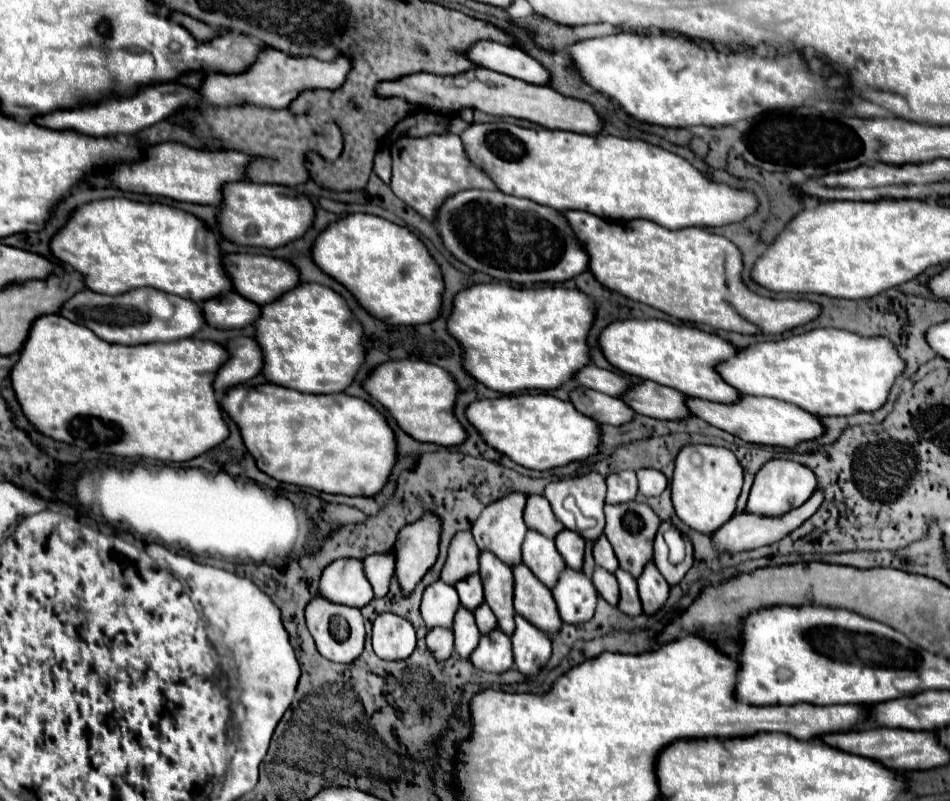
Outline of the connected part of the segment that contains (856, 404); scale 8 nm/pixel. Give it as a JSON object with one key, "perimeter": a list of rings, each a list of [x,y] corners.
{"perimeter":[[[817,328],[779,342],[747,346],[717,370],[727,384],[743,394],[793,402],[817,416],[849,416],[879,410],[895,380],[905,372],[905,360],[885,336],[865,338],[847,330]]]}

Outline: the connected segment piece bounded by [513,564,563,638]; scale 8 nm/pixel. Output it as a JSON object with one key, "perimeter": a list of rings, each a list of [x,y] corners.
{"perimeter":[[[525,564],[513,568],[515,574],[515,610],[519,616],[529,620],[547,636],[557,636],[563,620],[559,620],[559,610],[553,600],[551,590],[543,588],[539,580],[531,574]]]}

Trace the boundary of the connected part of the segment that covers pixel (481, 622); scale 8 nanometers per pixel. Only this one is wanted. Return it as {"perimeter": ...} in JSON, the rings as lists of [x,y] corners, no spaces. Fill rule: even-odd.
{"perimeter":[[[481,604],[473,614],[475,614],[475,620],[477,620],[477,628],[479,628],[479,632],[481,632],[483,636],[497,626],[495,614],[491,612],[491,608],[487,608],[487,604]]]}

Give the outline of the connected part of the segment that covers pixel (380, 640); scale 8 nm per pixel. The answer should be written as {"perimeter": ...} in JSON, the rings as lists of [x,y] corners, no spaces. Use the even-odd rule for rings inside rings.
{"perimeter":[[[379,614],[371,638],[375,654],[383,660],[405,660],[415,650],[415,630],[397,614]]]}

